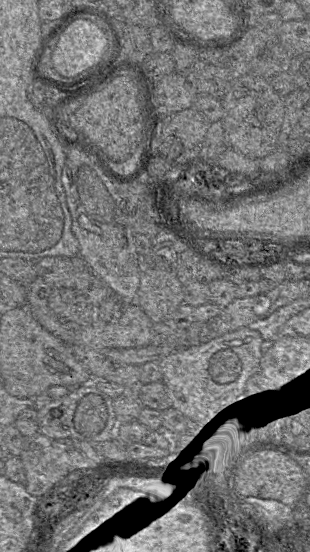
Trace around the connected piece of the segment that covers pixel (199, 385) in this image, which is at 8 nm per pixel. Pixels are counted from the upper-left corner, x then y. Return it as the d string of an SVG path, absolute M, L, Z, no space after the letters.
M243 327L161 358L158 365L170 407L201 424L221 419L236 401L243 398L247 386L254 381L264 350L260 333Z

